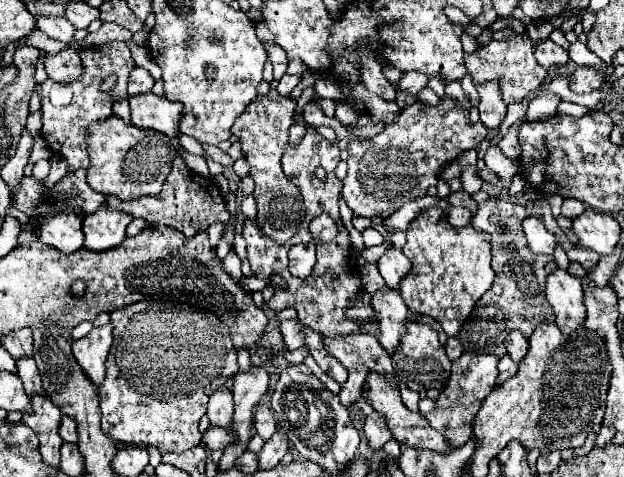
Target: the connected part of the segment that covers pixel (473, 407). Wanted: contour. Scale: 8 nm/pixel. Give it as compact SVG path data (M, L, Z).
M463 353L457 361L453 361L451 377L447 387L441 391L439 399L435 401L435 409L425 415L427 423L443 433L453 449L461 447L471 439L471 423L487 397L487 391L493 391L497 385L497 357L495 355L479 355L479 353Z

